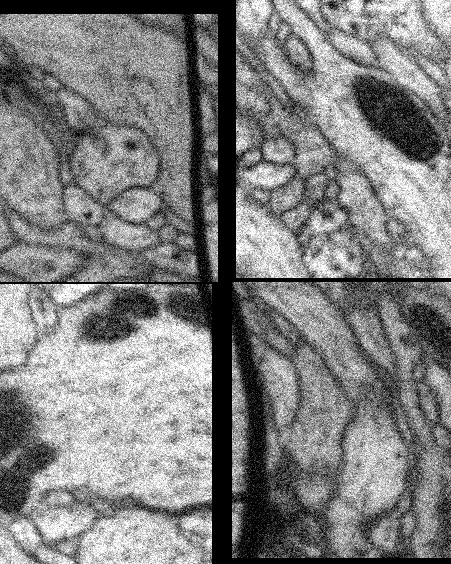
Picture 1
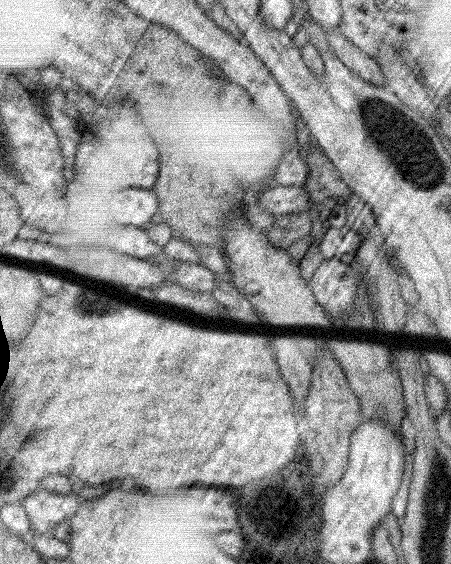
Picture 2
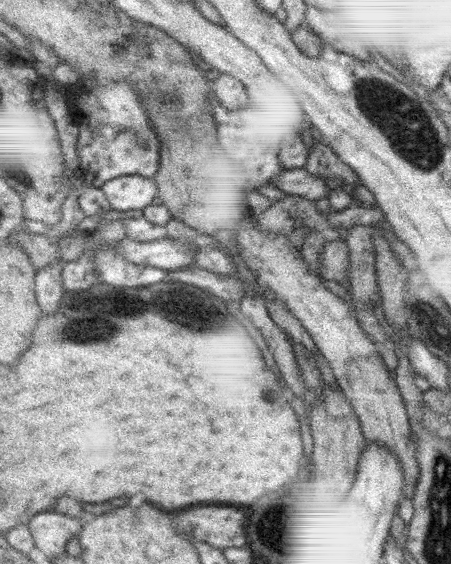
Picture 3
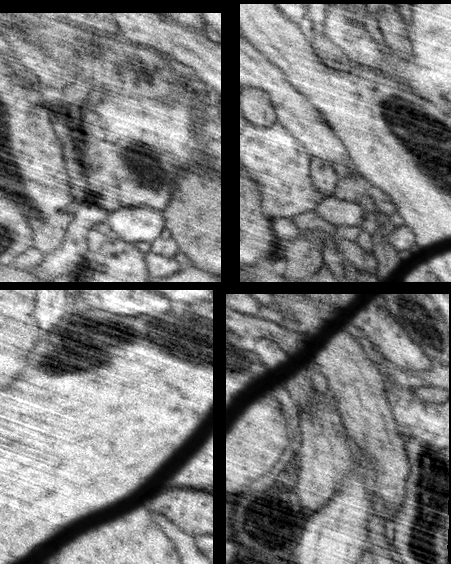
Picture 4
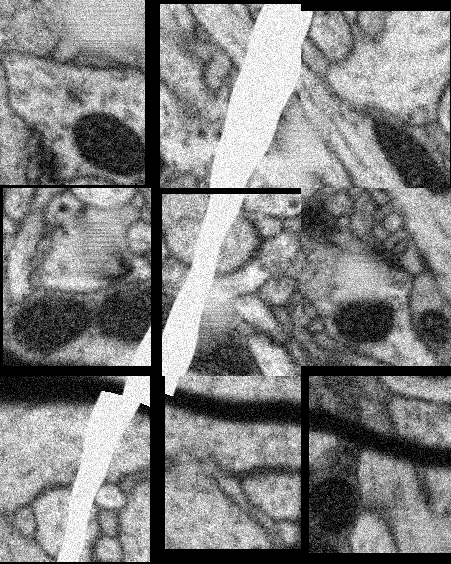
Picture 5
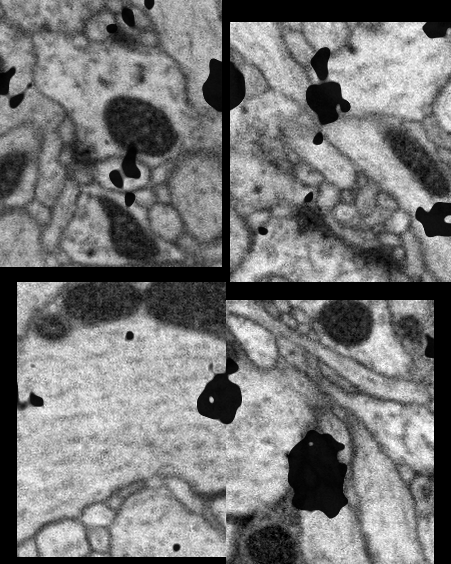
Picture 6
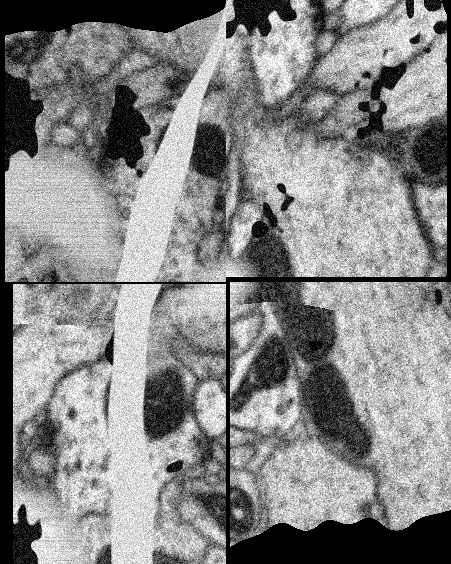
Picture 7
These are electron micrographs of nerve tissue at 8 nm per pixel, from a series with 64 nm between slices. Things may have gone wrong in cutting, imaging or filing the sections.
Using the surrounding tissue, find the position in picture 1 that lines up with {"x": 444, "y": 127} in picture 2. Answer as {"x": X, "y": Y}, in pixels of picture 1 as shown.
{"x": 439, "y": 98}

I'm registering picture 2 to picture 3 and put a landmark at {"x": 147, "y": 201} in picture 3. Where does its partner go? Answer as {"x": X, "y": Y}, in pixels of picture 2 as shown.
{"x": 147, "y": 217}

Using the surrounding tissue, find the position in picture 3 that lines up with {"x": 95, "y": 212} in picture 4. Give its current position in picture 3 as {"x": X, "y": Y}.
{"x": 89, "y": 183}

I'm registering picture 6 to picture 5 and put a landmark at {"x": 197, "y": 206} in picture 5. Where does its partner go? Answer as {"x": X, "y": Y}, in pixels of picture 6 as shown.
{"x": 207, "y": 176}

